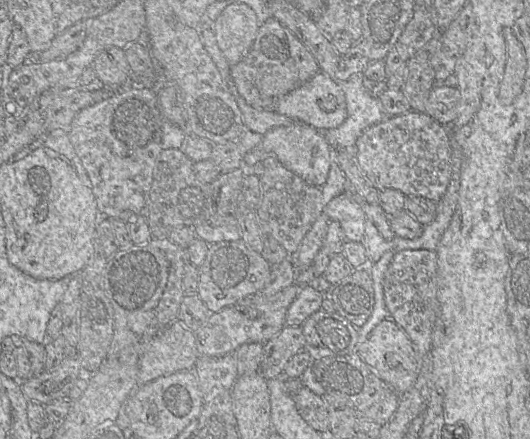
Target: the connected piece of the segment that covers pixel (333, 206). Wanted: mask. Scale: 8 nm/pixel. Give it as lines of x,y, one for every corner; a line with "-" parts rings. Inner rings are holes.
342,193
324,206
330,221
338,221
347,241
361,242
365,232
366,215
349,193

